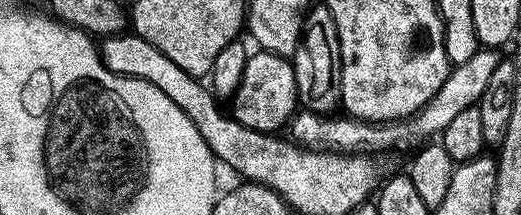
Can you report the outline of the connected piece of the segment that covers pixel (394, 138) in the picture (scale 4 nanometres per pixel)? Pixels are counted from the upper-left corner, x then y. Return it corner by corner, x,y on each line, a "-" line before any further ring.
480,49
469,57
469,61
456,63
452,66
449,77
442,89
410,119
396,121
394,123
364,123
362,119
342,117
328,117
326,115
314,115
311,111
300,110
289,124
290,138
294,142
316,149
334,149
342,153
379,153
375,151
387,151
394,143
407,143
418,135
438,136
457,113
476,106
485,93
485,85
489,85
489,77
498,69
501,56
495,49

